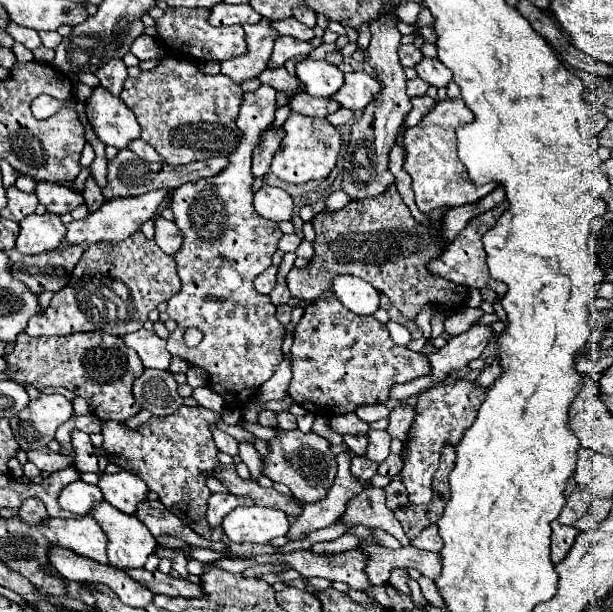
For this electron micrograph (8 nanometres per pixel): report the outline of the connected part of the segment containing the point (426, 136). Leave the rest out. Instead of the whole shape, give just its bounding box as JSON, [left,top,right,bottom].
[404,99,496,213]

